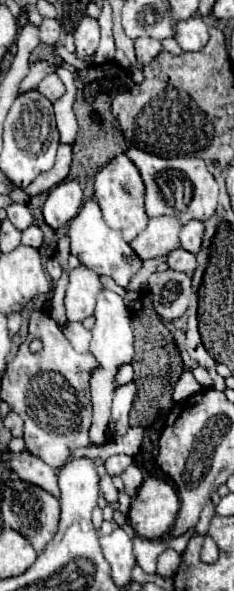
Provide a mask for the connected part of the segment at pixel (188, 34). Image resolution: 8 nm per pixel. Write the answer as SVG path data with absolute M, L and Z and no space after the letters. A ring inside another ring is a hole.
M192 17L184 23L178 23L174 31L174 39L184 51L200 51L210 39L208 25L200 17Z

